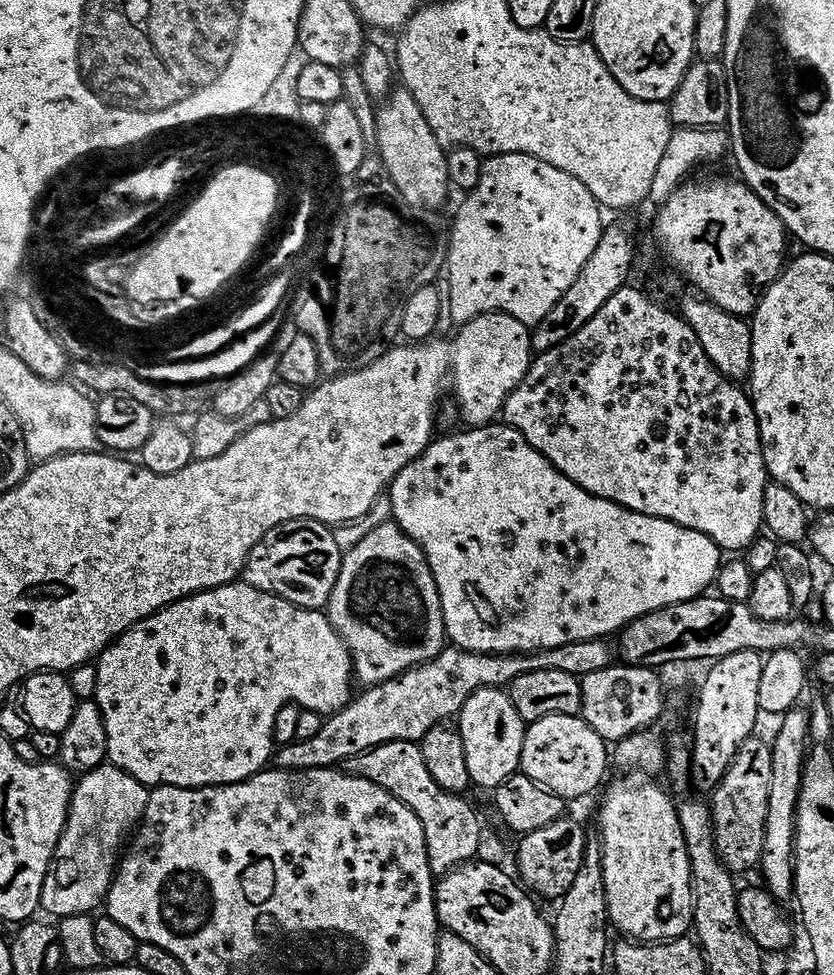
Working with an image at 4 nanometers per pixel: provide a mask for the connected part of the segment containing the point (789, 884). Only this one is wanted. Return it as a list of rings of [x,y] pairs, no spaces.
[[[793,710],[783,717],[784,725],[780,728],[776,740],[772,744],[774,750],[774,786],[770,790],[770,806],[768,807],[768,829],[764,835],[765,851],[762,857],[762,869],[764,868],[764,876],[768,879],[767,887],[770,889],[771,895],[776,898],[780,896],[791,897],[794,891],[794,860],[791,855],[788,856],[784,852],[772,852],[772,848],[788,848],[793,847],[796,838],[796,803],[800,797],[800,783],[804,780],[804,765],[806,763],[806,751],[804,747],[808,744],[808,716],[801,710]]]

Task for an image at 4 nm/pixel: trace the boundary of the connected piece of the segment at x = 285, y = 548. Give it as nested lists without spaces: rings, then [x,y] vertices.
[[[300,526],[280,534],[285,536],[277,535],[259,544],[244,564],[243,583],[249,584],[251,588],[270,592],[298,608],[327,609],[328,599],[334,594],[345,555],[339,542],[328,532],[331,531],[321,530],[316,526]]]

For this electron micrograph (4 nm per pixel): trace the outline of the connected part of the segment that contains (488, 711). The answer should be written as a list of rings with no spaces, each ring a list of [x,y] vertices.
[[[500,686],[480,688],[466,702],[459,720],[458,731],[464,740],[471,783],[480,784],[484,790],[507,785],[508,779],[521,771],[522,750],[528,733],[524,715],[511,695]]]

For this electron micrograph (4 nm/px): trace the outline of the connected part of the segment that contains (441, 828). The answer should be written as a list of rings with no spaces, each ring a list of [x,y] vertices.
[[[395,740],[393,744],[381,744],[355,757],[355,775],[364,777],[365,780],[373,780],[378,786],[382,786],[394,796],[399,796],[409,808],[413,808],[420,816],[426,830],[426,842],[429,853],[445,856],[449,865],[456,866],[461,862],[467,862],[475,857],[478,850],[478,842],[481,834],[486,830],[485,825],[480,825],[480,816],[464,801],[465,797],[442,790],[434,778],[430,778],[430,770],[426,770],[423,759],[409,766],[409,788],[404,788],[404,755],[416,756],[418,752],[415,743],[406,740]]]

